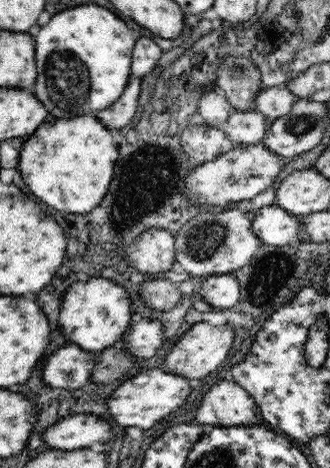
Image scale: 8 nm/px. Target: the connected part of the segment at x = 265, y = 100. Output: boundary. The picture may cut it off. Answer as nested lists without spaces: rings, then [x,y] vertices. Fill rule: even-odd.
[[[285,86],[263,88],[255,96],[255,111],[265,115],[269,120],[275,120],[289,114],[297,97]]]

